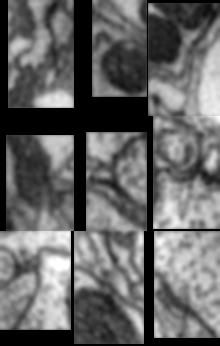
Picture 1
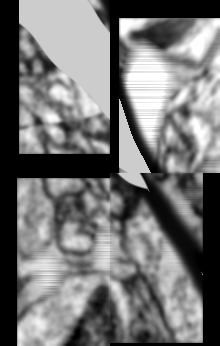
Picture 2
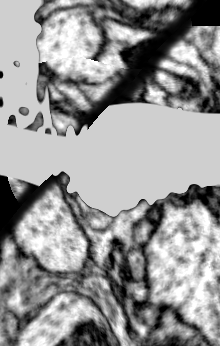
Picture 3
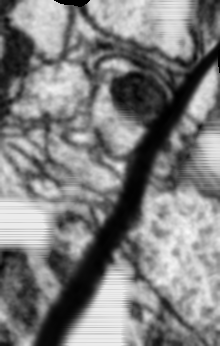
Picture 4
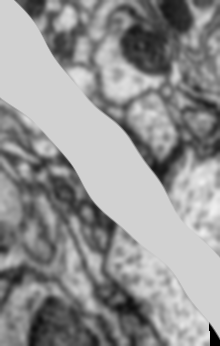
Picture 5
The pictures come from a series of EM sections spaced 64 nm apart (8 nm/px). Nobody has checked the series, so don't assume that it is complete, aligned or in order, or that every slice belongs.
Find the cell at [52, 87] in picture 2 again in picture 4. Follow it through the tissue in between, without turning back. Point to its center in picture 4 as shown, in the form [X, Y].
[86, 138]

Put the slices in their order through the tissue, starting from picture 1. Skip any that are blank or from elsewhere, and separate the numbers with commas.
1, 5, 2, 4, 3

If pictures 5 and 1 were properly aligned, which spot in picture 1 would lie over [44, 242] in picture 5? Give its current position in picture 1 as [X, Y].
[65, 235]

